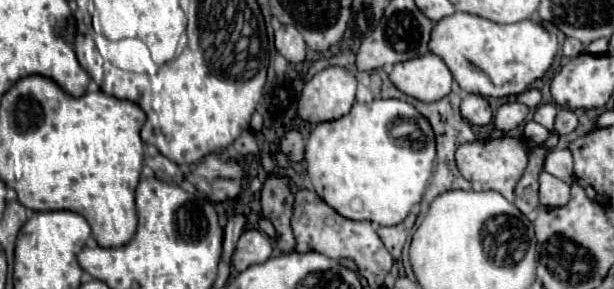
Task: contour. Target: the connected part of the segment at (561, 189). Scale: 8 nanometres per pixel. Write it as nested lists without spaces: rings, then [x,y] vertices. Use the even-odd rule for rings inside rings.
[[[542,171],[540,173],[540,203],[556,207],[556,205],[566,205],[568,199],[570,199],[570,187],[564,181],[556,179],[554,175]]]

